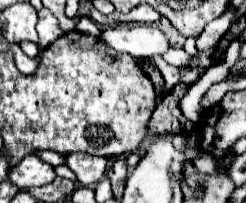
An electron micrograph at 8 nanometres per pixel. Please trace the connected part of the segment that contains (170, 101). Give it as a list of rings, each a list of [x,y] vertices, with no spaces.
[[[179,82],[155,108],[153,116],[151,116],[151,134],[163,134],[163,132],[191,132],[193,130],[193,122],[189,122],[181,108],[179,108],[179,100],[189,92],[191,86],[185,86],[183,82]]]

